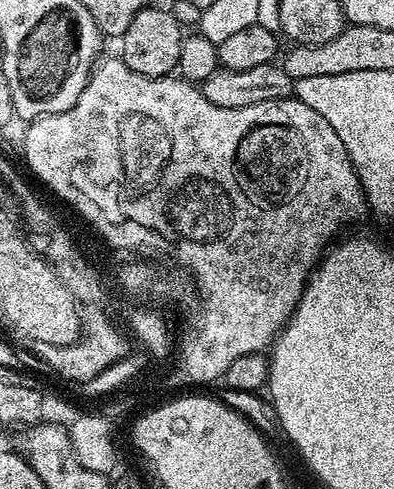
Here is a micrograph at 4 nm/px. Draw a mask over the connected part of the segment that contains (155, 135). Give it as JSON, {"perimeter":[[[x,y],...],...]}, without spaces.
{"perimeter":[[[115,55],[108,61],[100,60],[96,64],[85,91],[81,91],[81,99],[77,99],[77,103],[73,103],[69,111],[37,117],[26,128],[23,153],[27,156],[28,167],[39,176],[38,180],[43,185],[51,181],[51,177],[59,177],[59,181],[75,181],[75,185],[79,185],[79,189],[83,189],[83,193],[87,193],[91,201],[99,201],[99,205],[103,205],[107,213],[115,209],[119,217],[135,217],[135,221],[143,221],[143,225],[159,225],[159,229],[167,233],[167,241],[171,241],[171,253],[187,257],[187,261],[191,261],[191,265],[199,269],[199,281],[203,281],[203,293],[207,293],[207,325],[203,325],[203,337],[199,337],[199,345],[191,349],[191,371],[187,377],[192,382],[215,381],[218,377],[220,380],[226,374],[229,363],[241,359],[241,355],[263,353],[286,327],[315,266],[323,260],[323,254],[344,232],[342,229],[346,225],[353,224],[369,209],[367,196],[363,193],[357,171],[349,159],[349,151],[345,151],[345,143],[341,143],[337,131],[329,127],[329,122],[323,116],[317,115],[313,107],[301,103],[293,95],[265,103],[253,103],[253,107],[217,107],[209,103],[202,88],[196,87],[192,82],[175,75],[139,75],[137,71],[133,71],[133,67],[125,64],[122,56]]]}

